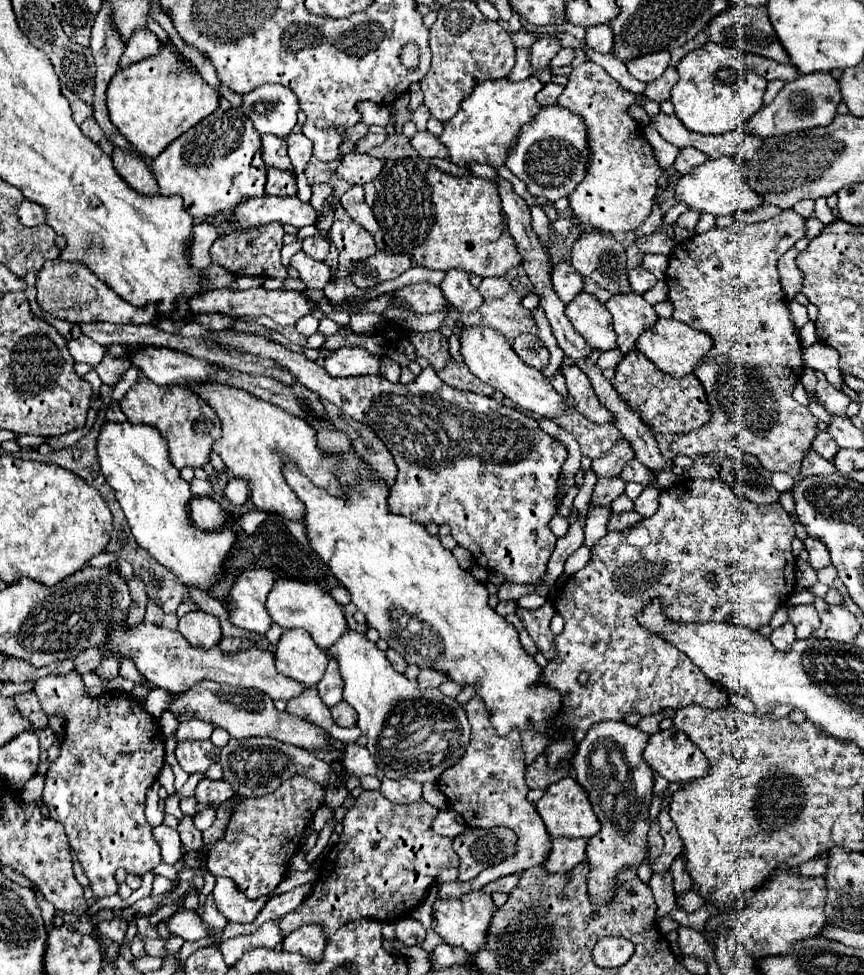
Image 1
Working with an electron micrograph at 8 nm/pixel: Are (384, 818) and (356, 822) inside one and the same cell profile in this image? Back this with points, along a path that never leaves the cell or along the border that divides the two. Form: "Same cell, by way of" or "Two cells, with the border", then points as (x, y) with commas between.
Same cell, by way of (370, 823), (362, 825)

